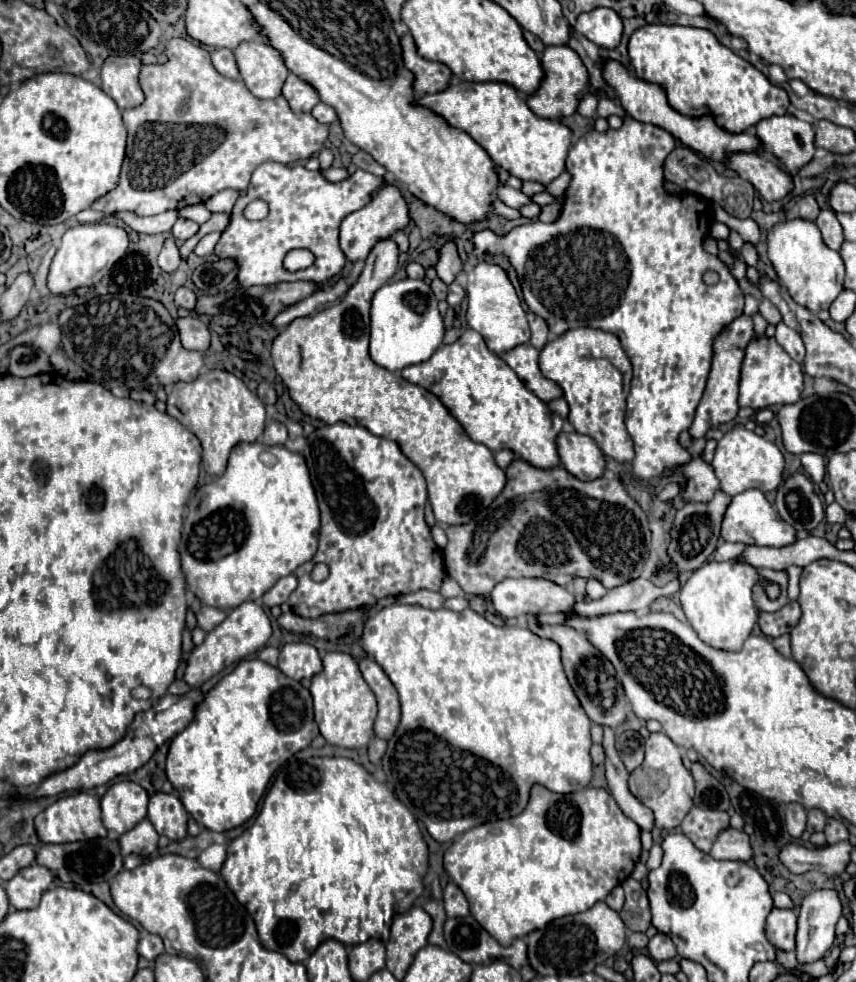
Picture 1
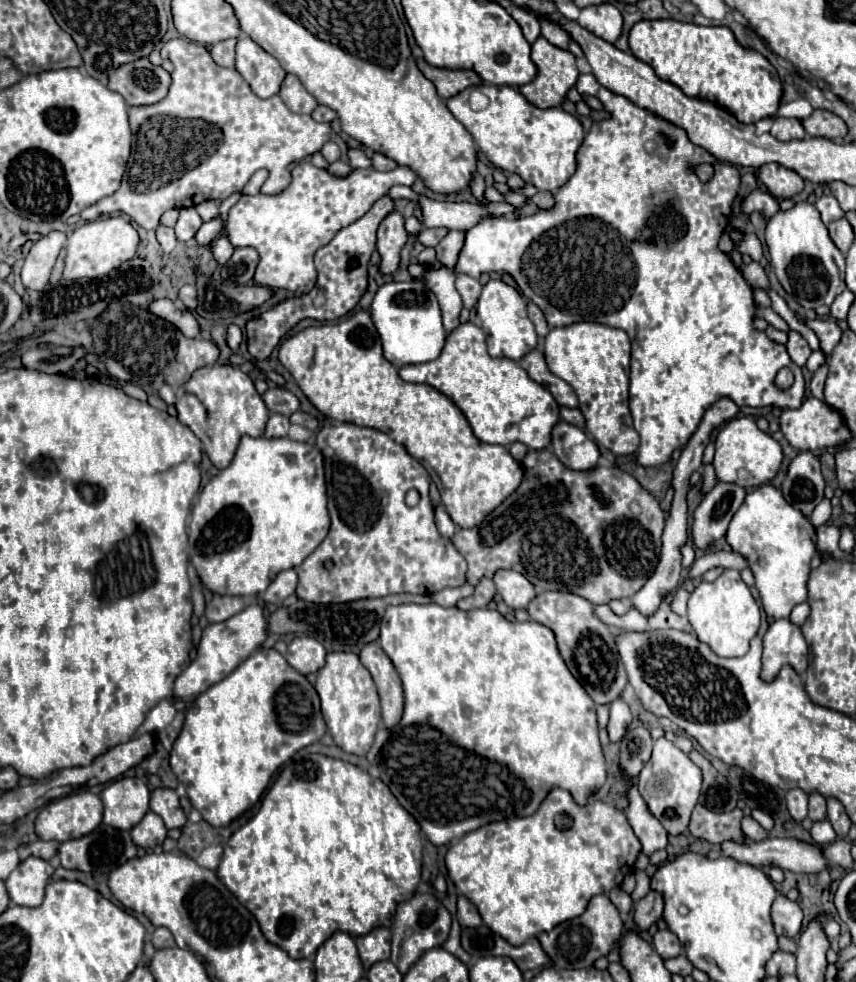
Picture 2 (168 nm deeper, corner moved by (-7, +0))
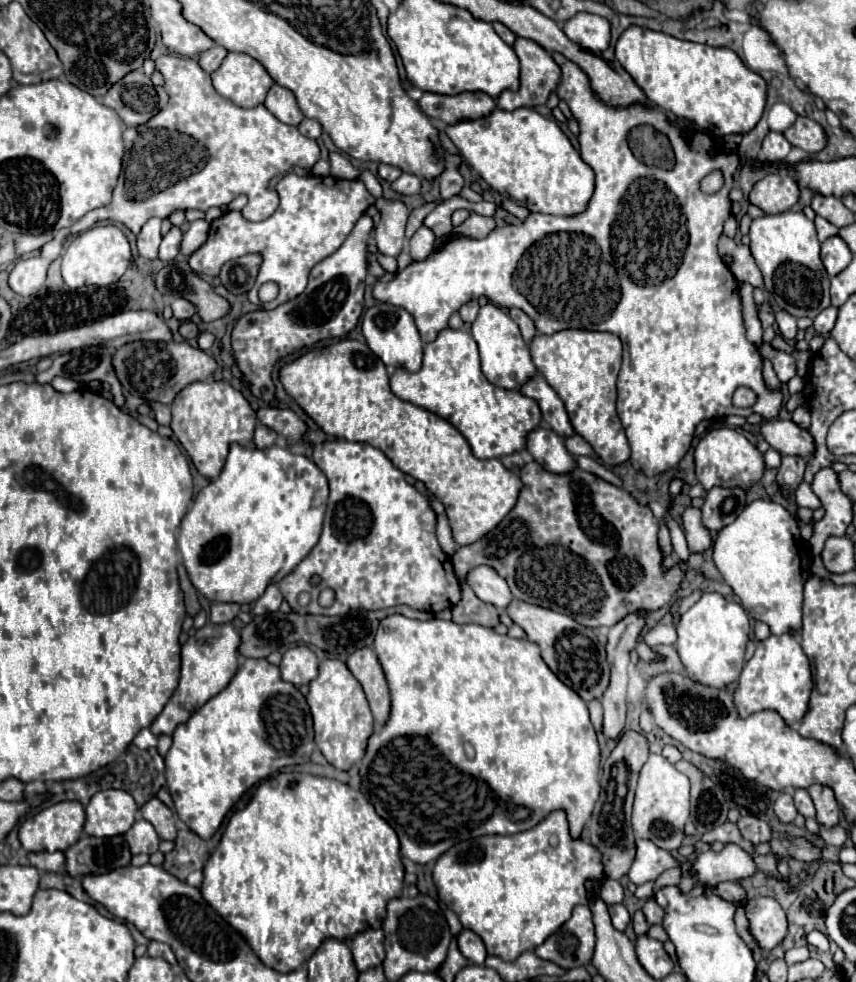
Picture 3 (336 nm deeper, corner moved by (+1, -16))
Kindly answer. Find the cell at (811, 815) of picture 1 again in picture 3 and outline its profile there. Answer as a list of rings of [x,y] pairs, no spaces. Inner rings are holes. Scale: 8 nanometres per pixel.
[[[796,790],[794,792],[794,804],[796,804],[796,810],[804,818],[814,818],[816,816],[816,810],[814,810],[814,804],[812,804],[812,798],[810,798],[808,790]]]

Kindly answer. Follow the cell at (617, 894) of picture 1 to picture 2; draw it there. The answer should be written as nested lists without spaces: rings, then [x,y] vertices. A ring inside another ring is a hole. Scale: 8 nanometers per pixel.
[[[614,888],[614,890],[610,890],[610,900],[612,900],[612,904],[618,908],[618,912],[622,912],[622,914],[628,914],[630,910],[632,910],[632,898],[630,898],[630,894],[626,894],[624,890],[620,890],[620,888]]]

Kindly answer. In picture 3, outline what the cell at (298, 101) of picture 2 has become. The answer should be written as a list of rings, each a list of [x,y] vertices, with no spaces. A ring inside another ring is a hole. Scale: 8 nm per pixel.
[[[274,84],[266,96],[266,102],[264,106],[284,124],[290,124],[290,126],[298,126],[304,116],[296,104],[296,98],[294,94],[288,90],[288,88],[282,88],[278,84]]]

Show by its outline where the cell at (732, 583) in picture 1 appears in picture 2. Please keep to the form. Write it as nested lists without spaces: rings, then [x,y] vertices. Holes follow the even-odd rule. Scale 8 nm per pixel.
[[[724,570],[724,574],[714,582],[700,582],[688,598],[686,616],[698,640],[708,644],[714,654],[724,658],[744,656],[760,626],[760,606],[756,604],[748,586],[740,580],[738,570]]]

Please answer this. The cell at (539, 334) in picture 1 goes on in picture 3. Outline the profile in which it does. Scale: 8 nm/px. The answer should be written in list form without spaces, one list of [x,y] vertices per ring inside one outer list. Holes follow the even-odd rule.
[[[512,308],[512,310],[510,310],[510,318],[518,324],[518,328],[520,328],[526,344],[530,344],[532,338],[536,336],[536,326],[534,326],[534,322],[532,322],[522,310],[518,310],[518,308]]]

